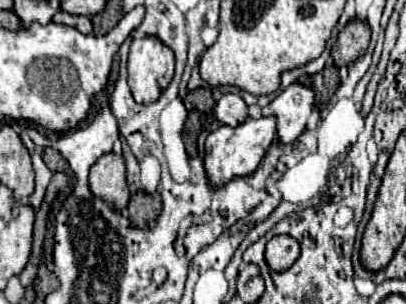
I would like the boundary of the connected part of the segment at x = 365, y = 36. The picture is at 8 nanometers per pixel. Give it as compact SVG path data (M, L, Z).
M358 17L350 19L348 25L338 33L338 39L332 47L332 57L338 67L348 65L360 59L370 43L370 25Z

